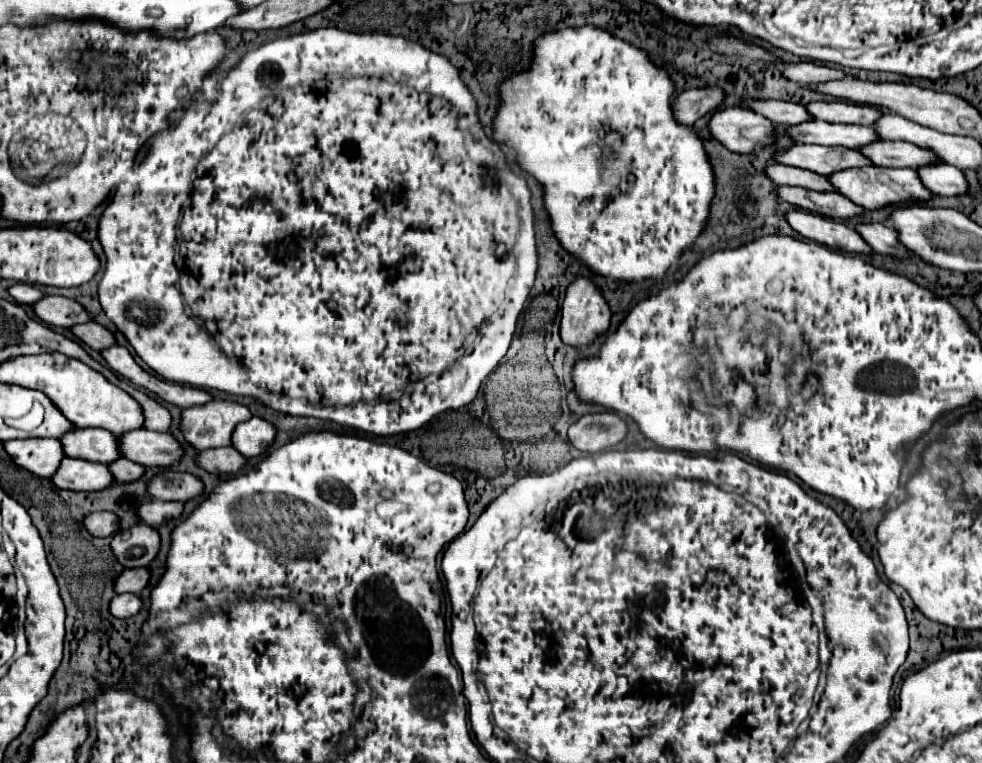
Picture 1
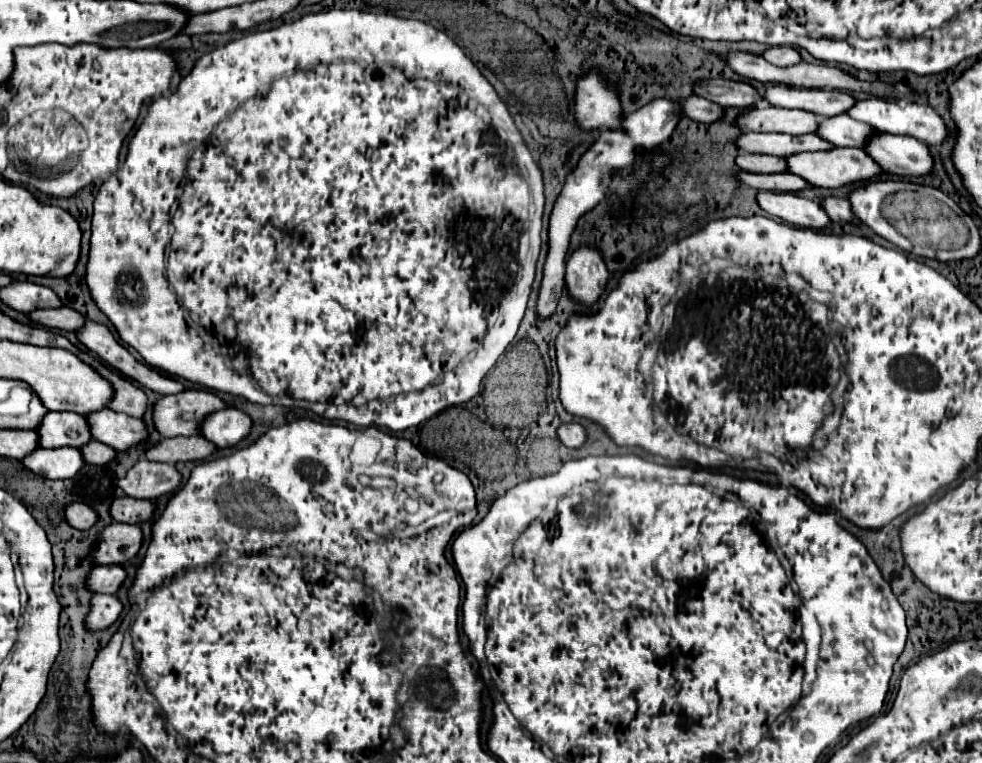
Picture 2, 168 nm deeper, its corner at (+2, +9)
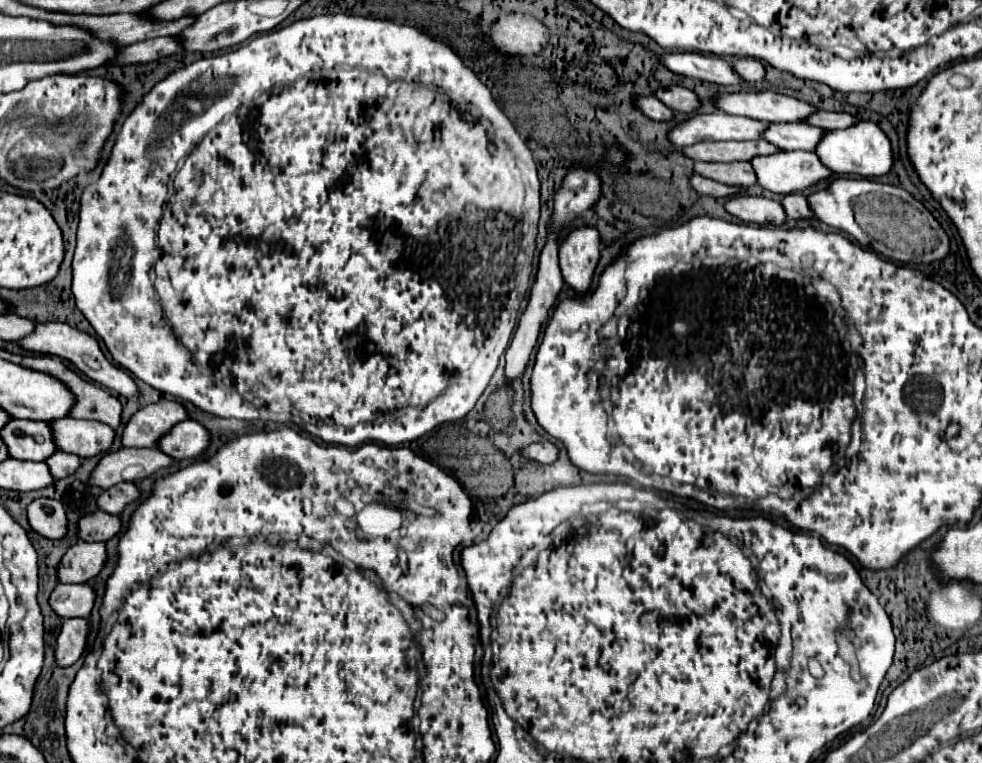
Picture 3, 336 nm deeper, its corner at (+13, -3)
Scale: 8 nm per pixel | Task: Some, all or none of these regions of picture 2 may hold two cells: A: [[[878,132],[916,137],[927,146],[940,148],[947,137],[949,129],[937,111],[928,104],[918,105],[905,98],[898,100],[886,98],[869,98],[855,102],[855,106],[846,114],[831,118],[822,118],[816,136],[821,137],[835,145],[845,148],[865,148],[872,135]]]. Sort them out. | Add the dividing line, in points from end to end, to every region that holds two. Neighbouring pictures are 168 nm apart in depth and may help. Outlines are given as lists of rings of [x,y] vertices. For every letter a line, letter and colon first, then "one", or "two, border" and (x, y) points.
A: two, border (846, 114), (854, 120), (869, 124), (877, 132)

